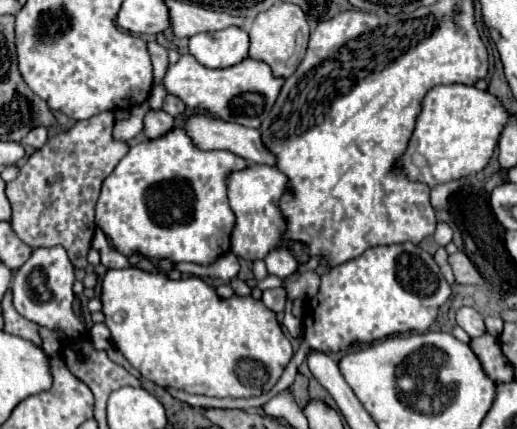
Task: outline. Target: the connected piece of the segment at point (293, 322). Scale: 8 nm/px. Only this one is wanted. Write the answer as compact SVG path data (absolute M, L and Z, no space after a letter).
M286 301L286 313L284 313L284 325L286 325L286 329L288 329L288 333L292 335L292 337L302 337L302 321L298 319L298 317L294 317L292 313L290 313L290 308L293 307L293 301Z

